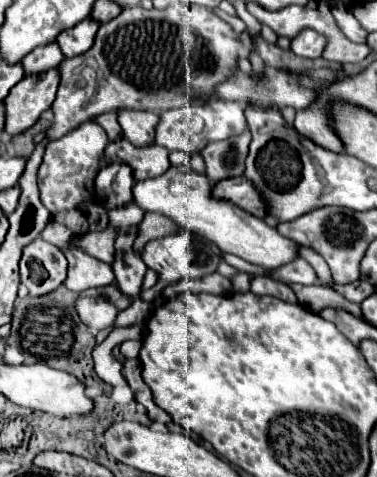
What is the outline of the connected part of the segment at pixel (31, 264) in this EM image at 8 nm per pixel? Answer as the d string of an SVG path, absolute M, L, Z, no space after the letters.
M38 238L24 248L20 260L20 280L30 290L30 296L54 292L54 288L66 280L66 270L66 256L54 244Z

